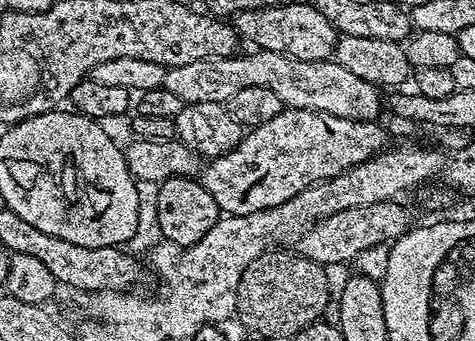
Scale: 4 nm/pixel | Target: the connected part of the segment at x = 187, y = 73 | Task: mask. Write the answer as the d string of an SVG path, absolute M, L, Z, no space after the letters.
M252 51L252 56L236 54L233 56L207 56L197 62L189 62L185 66L167 69L163 79L163 88L177 94L184 104L197 102L217 102L226 104L233 94L240 93L249 86L269 87L280 98L284 108L300 108L333 114L337 118L350 120L378 121L380 89L376 85L365 82L365 78L357 78L357 74L345 70L335 61L318 60L305 62L301 58L293 58L276 52Z

